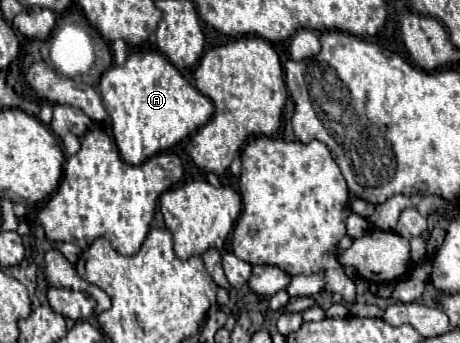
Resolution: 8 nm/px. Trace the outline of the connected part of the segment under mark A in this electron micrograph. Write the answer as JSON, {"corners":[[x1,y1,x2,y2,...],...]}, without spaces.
{"corners":[[156,51,133,52,123,66,113,66,103,72,99,90,113,122,113,138,119,154,133,166,181,142,213,116,211,100,197,92,181,72]]}

